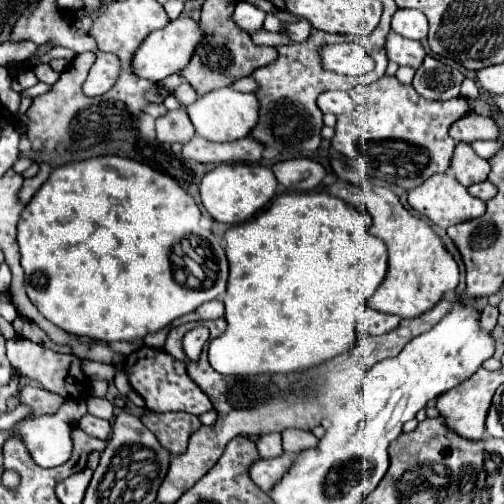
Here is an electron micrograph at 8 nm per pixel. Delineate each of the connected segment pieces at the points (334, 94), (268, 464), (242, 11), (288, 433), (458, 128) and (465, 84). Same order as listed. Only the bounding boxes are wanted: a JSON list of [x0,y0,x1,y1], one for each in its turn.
[[318,91,354,115],[250,453,292,493],[232,1,264,35],[282,429,318,453],[448,111,498,143],[460,78,479,100]]

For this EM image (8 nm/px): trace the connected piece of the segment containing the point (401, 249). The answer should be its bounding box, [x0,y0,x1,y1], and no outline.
[368,189,458,319]

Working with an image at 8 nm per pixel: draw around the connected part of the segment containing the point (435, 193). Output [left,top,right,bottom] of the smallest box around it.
[408,173,486,229]

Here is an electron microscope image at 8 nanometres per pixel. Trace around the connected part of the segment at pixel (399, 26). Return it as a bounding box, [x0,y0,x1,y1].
[392,9,428,39]

